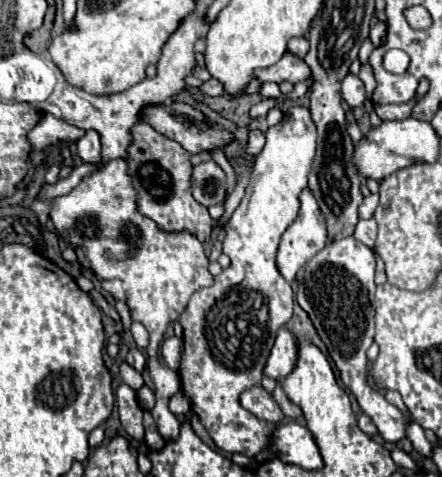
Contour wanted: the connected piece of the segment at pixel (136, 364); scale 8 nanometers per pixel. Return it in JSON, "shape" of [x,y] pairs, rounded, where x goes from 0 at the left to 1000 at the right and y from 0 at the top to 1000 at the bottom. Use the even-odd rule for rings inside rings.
{"shape":[[[294,730],[294,734],[290,734],[290,746],[285,746],[285,759],[290,759],[308,780],[321,780],[326,767],[330,767],[330,746],[326,746],[312,730]]]}

